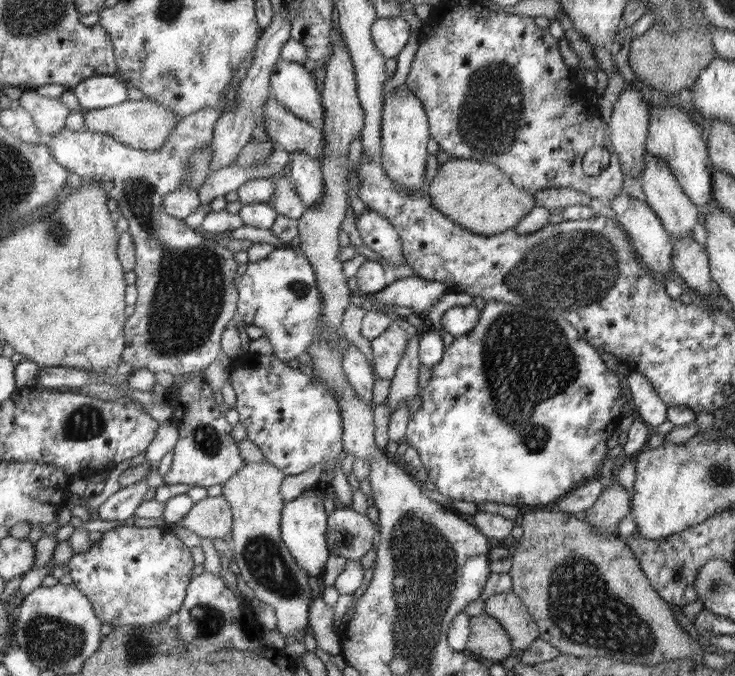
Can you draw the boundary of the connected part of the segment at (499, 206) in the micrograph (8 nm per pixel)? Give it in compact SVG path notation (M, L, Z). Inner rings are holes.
M448 158L439 166L436 176L427 186L427 191L434 205L452 219L452 222L482 235L514 229L536 207L531 191L516 186L499 166L466 159Z

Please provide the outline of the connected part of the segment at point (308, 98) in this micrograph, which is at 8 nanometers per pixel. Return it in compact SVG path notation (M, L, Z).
M280 60L271 74L271 86L276 100L306 122L318 120L324 126L321 94L316 89L313 71L298 62Z

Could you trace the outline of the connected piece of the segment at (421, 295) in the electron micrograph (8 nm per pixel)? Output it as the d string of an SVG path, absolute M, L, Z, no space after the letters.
M408 277L396 279L392 284L389 284L375 292L374 298L380 304L391 307L406 306L416 311L416 315L424 313L433 304L446 293L450 292L450 286L442 282L434 280L426 280L424 278Z

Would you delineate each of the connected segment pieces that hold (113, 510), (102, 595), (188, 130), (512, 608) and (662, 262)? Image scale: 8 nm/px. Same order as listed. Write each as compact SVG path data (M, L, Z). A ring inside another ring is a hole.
M147 477L128 488L121 488L96 510L95 517L103 521L123 521L132 518L136 508L144 501L148 488Z
M121 526L102 534L102 540L94 543L90 550L74 553L64 567L73 580L72 584L79 587L92 602L100 620L112 626L152 626L157 622L168 620L174 612L182 607L182 600L187 596L194 560L190 549L182 544L182 540L163 528L138 528L136 526Z
M200 109L195 114L180 118L175 132L166 144L155 151L133 149L111 136L89 131L74 132L67 127L46 144L50 147L50 153L54 155L56 162L68 172L75 172L81 180L93 178L102 182L103 189L112 200L116 200L122 215L128 220L127 232L131 234L135 246L136 265L133 270L137 274L135 284L138 290L137 301L131 307L126 324L127 348L123 353L124 362L128 362L131 370L150 369L154 374L167 372L170 375L203 372L222 352L222 333L230 318L237 314L239 290L236 290L237 284L234 284L238 268L235 252L227 246L218 245L198 229L188 227L183 219L166 214L161 206L165 194L182 188L189 173L189 156L197 148L210 144L214 125L222 114L222 109Z
M514 592L494 594L486 600L483 611L499 619L504 630L512 637L512 642L521 653L540 636L539 628L528 613L519 595Z
M626 192L615 194L609 204L616 213L620 224L624 226L624 230L631 235L632 242L636 250L640 251L640 256L647 262L648 267L659 273L661 276L672 270L672 262L674 262L675 242L673 235L663 225L662 219L656 214L652 207L648 206L646 201L640 202Z

